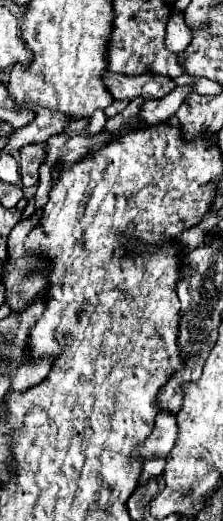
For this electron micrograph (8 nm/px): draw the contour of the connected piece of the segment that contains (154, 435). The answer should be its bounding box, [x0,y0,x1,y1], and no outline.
[134,411,176,463]

